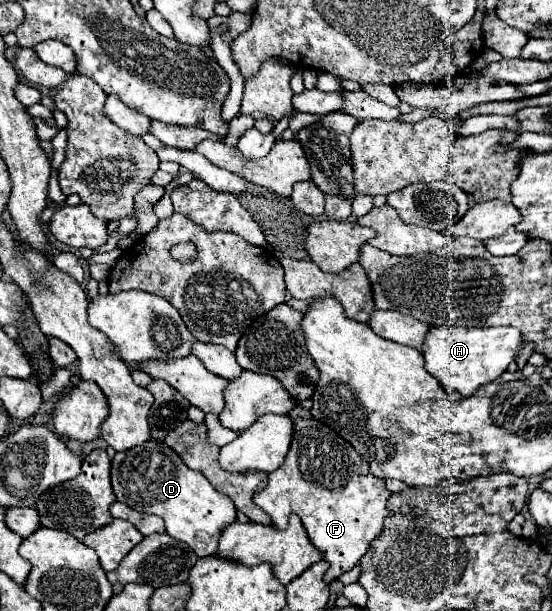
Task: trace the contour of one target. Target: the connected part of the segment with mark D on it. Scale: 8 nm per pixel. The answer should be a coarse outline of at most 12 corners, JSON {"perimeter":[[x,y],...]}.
{"perimeter":[[163,441],[115,453],[117,501],[159,515],[197,557],[235,521],[229,495]]}

